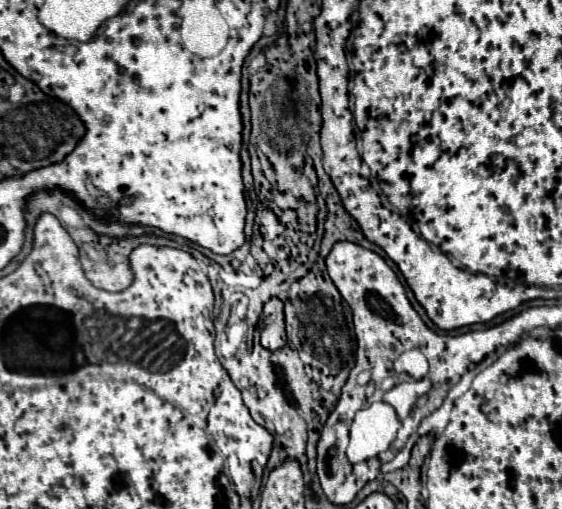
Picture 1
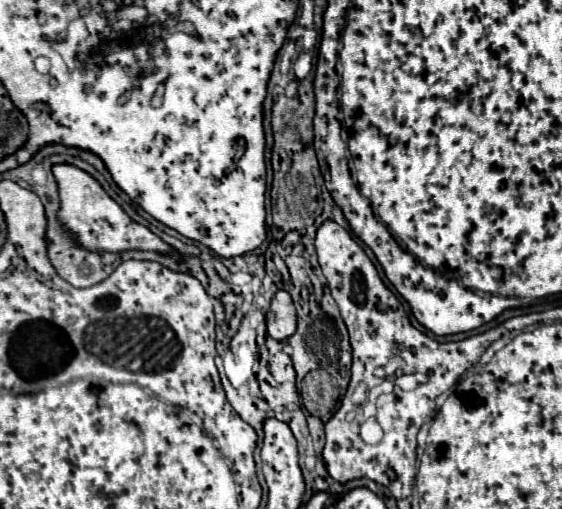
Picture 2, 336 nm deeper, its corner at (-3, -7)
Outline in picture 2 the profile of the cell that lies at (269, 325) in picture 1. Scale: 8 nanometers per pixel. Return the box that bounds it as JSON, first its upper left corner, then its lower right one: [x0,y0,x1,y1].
[267,290,297,340]

